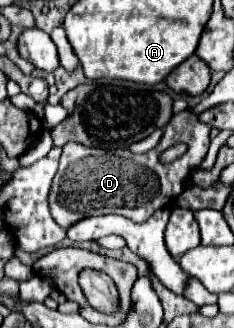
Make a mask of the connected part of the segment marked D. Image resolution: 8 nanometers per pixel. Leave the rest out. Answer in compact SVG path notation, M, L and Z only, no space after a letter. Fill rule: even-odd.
M182 111L176 113L174 119L166 125L160 143L142 155L136 155L130 149L102 151L80 143L66 143L48 197L54 221L62 229L68 229L70 225L92 215L122 215L136 223L146 221L154 211L172 205L176 197L184 191L186 177L194 167L198 167L204 161L208 153L208 135L208 125L200 123L194 113ZM178 143L184 143L188 151L172 163L162 163L160 155L168 147L174 147Z

